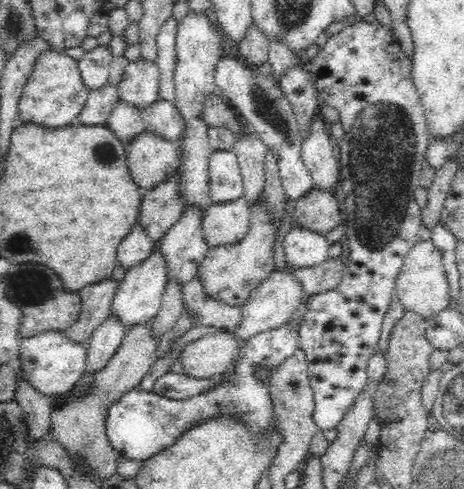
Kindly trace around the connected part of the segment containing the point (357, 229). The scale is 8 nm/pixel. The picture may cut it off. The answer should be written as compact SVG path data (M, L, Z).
M359 18L353 25L328 36L326 44L306 69L314 81L320 102L340 112L345 132L337 144L341 173L340 195L344 196L341 210L345 220L330 229L325 236L330 244L348 237L349 261L345 264L341 282L334 289L313 294L309 299L299 329L298 343L307 359L309 382L315 399L313 418L320 429L327 430L342 421L356 395L364 389L367 359L370 359L372 349L381 338L382 322L395 295L397 275L408 250L418 243L417 231L422 224L422 212L415 200L414 191L422 187L419 176L426 167L430 136L426 113L415 89L412 63L402 53L394 32L377 21L370 23L366 18Z

